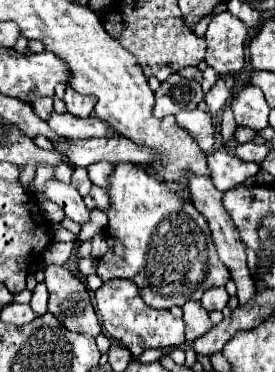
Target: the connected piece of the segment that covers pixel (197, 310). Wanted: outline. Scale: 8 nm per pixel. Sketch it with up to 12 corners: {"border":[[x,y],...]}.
{"border":[[199,301],[183,307],[187,341],[213,329],[213,321]]}

